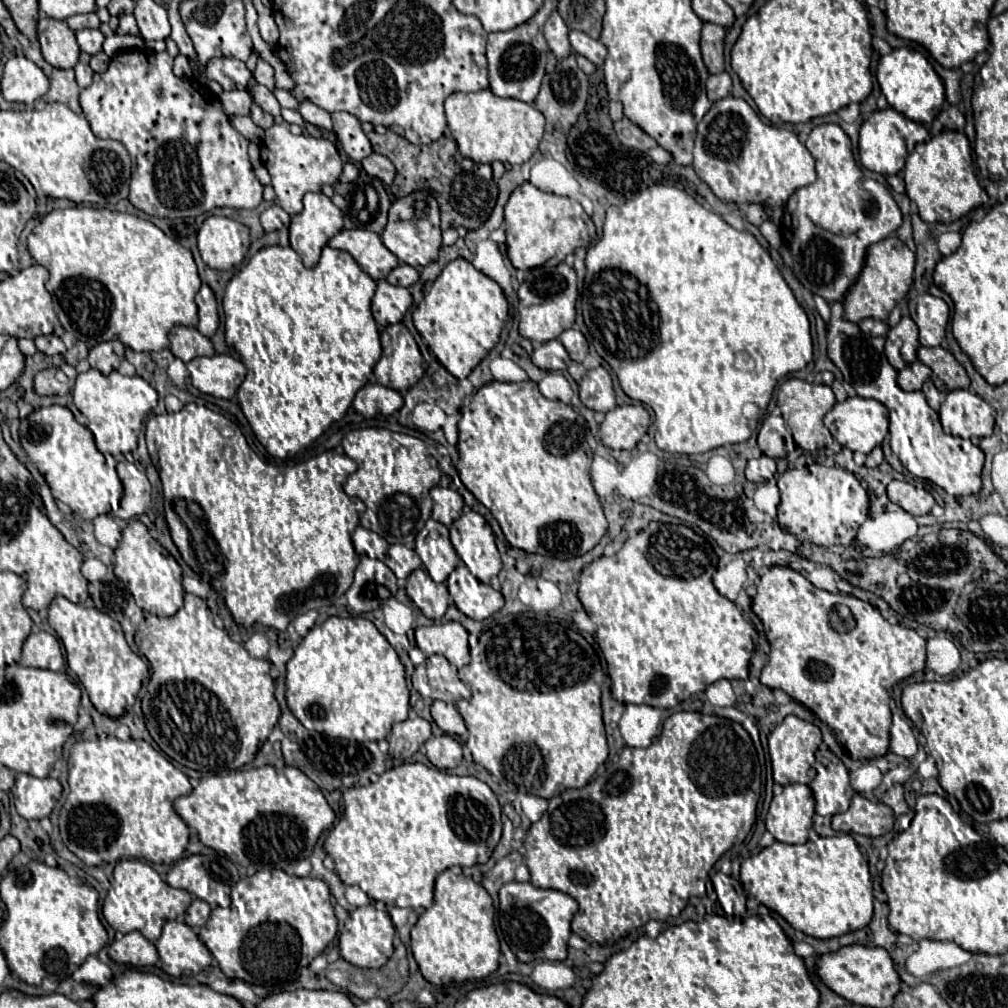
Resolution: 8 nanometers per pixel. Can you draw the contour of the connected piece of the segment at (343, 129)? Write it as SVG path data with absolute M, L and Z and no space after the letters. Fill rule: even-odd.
M337 111L331 115L331 119L333 119L333 133L341 141L339 145L351 161L361 161L373 153L371 143L367 139L367 135L363 133L357 117L353 117L345 111Z

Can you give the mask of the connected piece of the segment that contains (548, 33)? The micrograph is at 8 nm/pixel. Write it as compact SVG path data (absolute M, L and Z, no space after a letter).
M553 11L549 21L543 25L543 35L545 35L549 49L553 51L553 55L557 59L565 59L571 55L571 45L567 39L569 29L567 29L565 21L561 21L561 15L557 11Z

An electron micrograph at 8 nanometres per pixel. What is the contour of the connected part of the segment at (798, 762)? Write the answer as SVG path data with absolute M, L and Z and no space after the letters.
M787 715L781 725L769 735L769 755L775 783L791 785L791 783L811 783L815 779L815 769L811 763L815 762L815 752L822 743L822 734L819 727L797 719L795 715Z

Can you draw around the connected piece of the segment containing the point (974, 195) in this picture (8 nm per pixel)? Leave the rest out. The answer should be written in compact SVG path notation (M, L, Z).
M947 131L917 145L917 149L907 157L903 179L907 197L917 203L919 217L925 223L953 223L971 209L987 203L987 193L973 171L971 147L965 133Z

